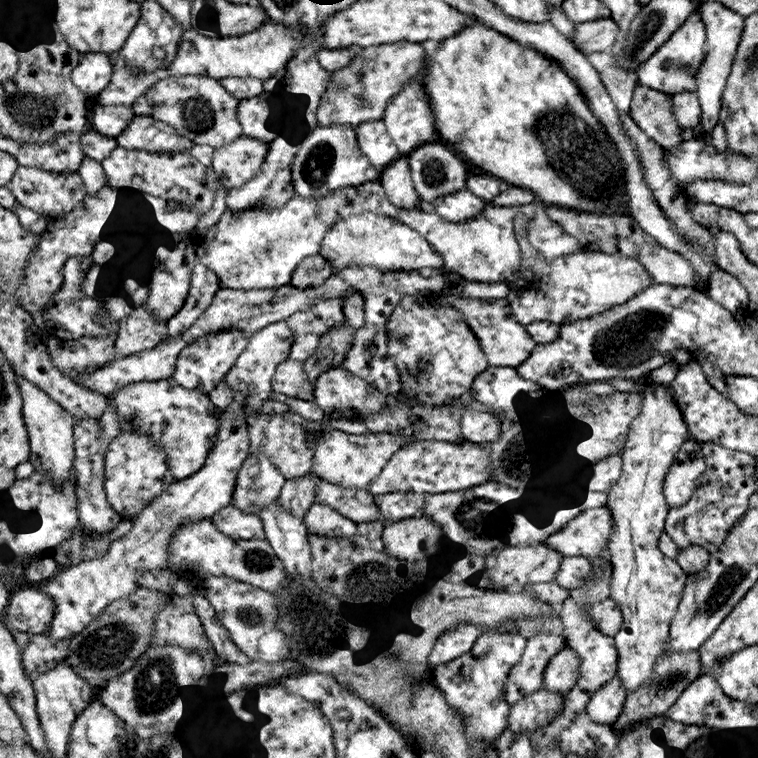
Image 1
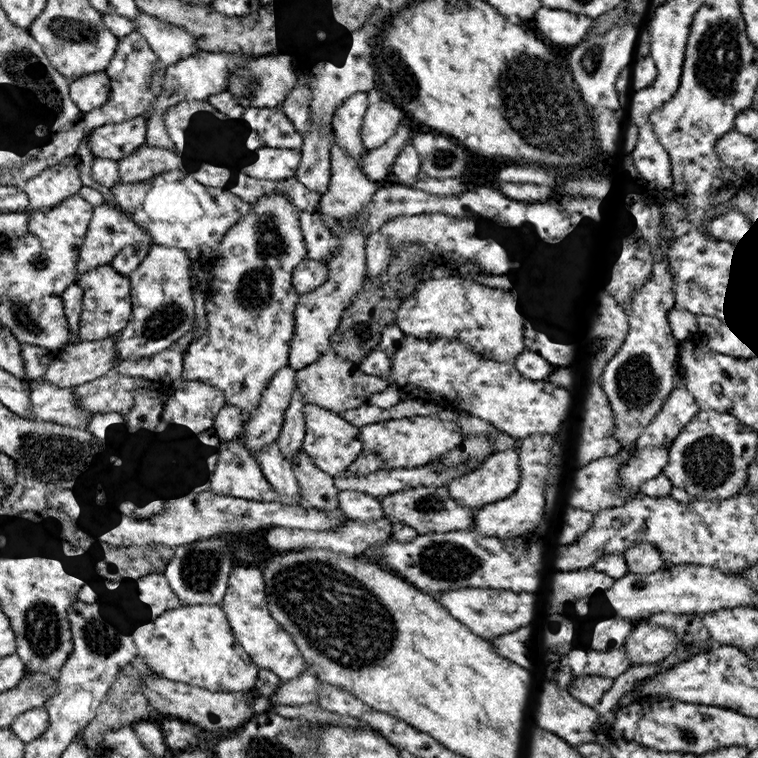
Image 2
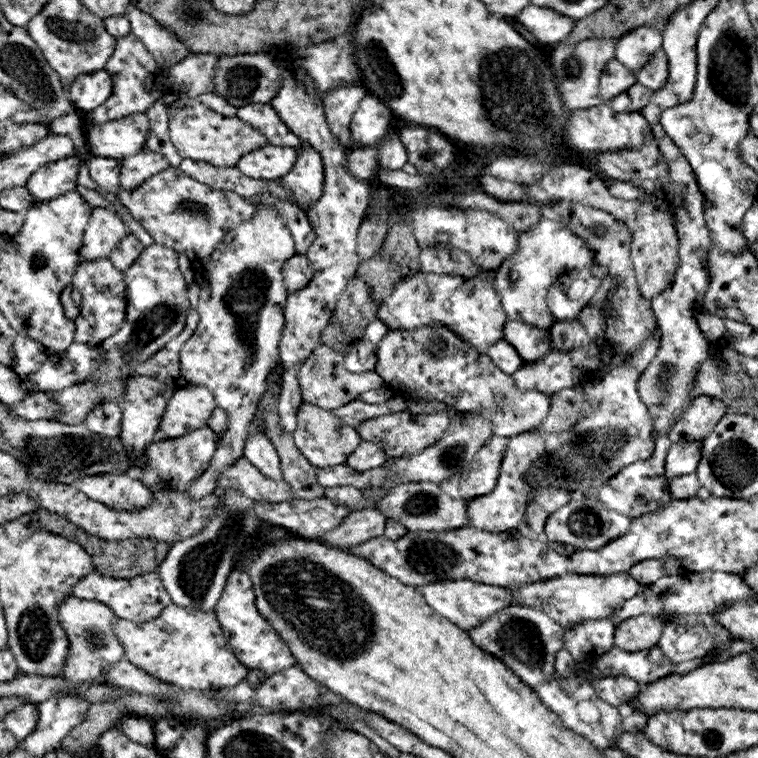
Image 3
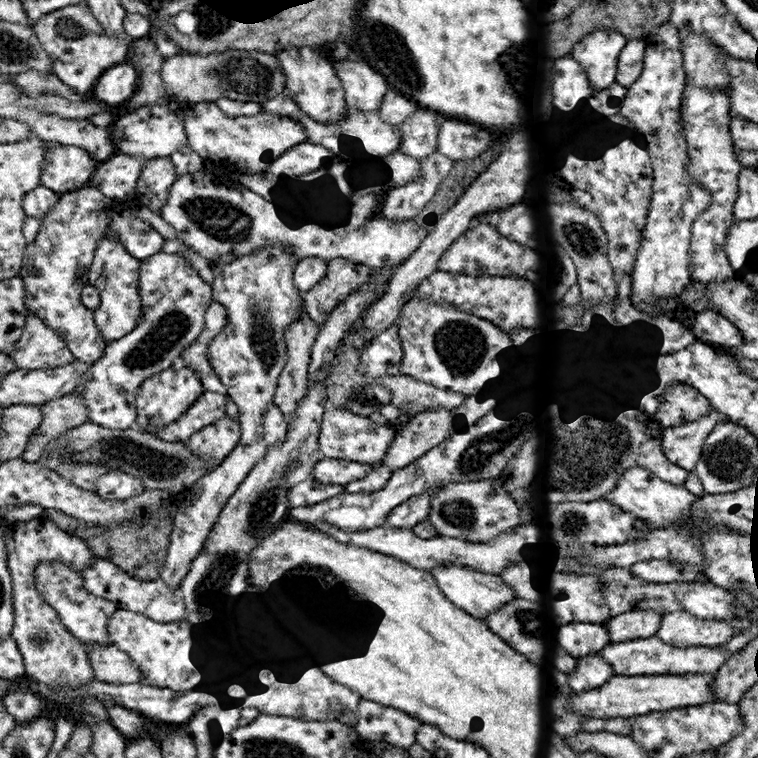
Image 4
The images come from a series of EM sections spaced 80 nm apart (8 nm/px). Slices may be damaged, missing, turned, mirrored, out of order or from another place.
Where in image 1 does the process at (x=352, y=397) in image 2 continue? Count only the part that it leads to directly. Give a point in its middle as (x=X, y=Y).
(x=289, y=380)

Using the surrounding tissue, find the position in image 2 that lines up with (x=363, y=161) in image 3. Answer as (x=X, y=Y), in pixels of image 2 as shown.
(x=376, y=163)

